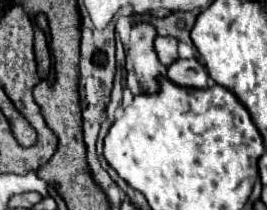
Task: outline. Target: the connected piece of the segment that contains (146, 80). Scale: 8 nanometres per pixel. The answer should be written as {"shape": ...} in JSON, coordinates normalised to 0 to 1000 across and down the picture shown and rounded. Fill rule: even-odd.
{"shape":[[[509,114],[487,162],[487,219],[472,257],[479,419],[494,448],[592,438],[592,371],[622,362],[622,324],[592,295],[569,200],[584,152],[562,114]]]}

